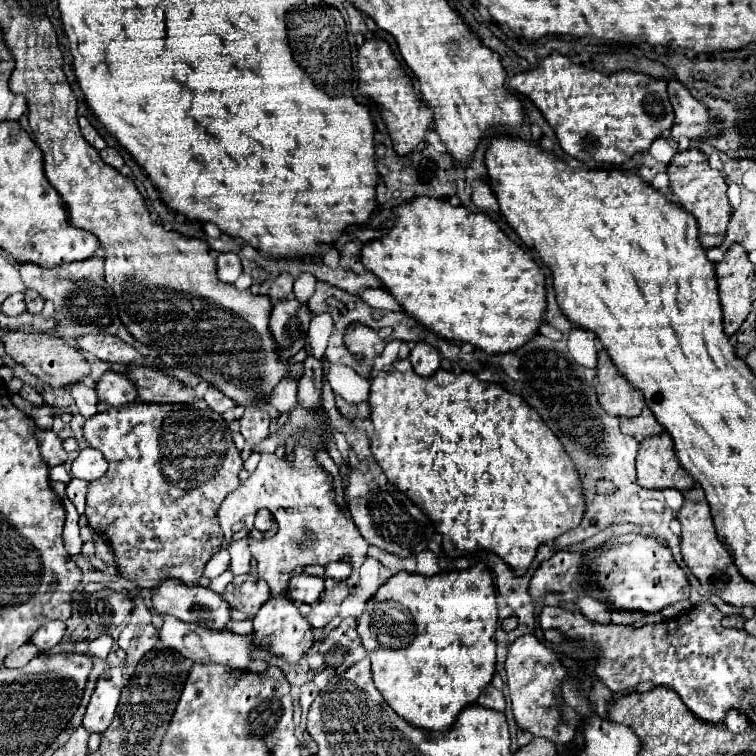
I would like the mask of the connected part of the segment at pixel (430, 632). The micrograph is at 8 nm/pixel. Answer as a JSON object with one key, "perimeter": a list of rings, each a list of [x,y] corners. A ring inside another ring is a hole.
{"perimeter":[[[479,562],[470,570],[436,574],[432,578],[408,572],[392,576],[368,602],[366,614],[358,620],[358,634],[372,660],[374,686],[382,692],[388,706],[416,728],[442,732],[452,728],[458,714],[472,706],[492,682],[496,672],[496,624],[498,608],[492,572]]]}

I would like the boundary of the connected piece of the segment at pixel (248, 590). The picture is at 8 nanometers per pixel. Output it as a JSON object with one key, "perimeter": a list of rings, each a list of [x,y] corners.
{"perimeter":[[[242,574],[234,576],[234,580],[226,586],[224,600],[230,604],[230,608],[236,608],[246,614],[256,614],[262,606],[264,600],[268,600],[270,588],[266,580],[260,580],[256,574]]]}

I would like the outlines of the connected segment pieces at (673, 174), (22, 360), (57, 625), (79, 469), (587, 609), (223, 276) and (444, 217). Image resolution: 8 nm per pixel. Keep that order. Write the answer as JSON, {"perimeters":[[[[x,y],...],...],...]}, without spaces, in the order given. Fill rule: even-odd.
{"perimeters":[[[[692,150],[692,162],[688,164],[670,164],[668,166],[668,176],[670,176],[670,190],[678,196],[680,206],[684,210],[688,210],[690,214],[694,214],[694,218],[698,220],[700,226],[700,236],[708,238],[704,248],[714,248],[710,244],[720,244],[724,240],[726,228],[728,228],[728,220],[730,220],[730,204],[728,204],[728,196],[726,196],[726,180],[720,174],[720,170],[710,168],[706,154]]],[[[6,332],[4,334],[4,346],[6,346],[6,354],[10,354],[16,364],[26,366],[26,370],[32,376],[40,378],[50,388],[70,388],[78,382],[84,382],[84,378],[90,374],[90,364],[80,354],[80,350],[70,346],[66,340],[62,340],[54,334]]],[[[48,622],[42,624],[36,634],[32,636],[32,642],[36,644],[36,648],[40,652],[48,652],[50,648],[54,648],[66,634],[66,624],[64,622]]],[[[94,448],[80,450],[78,458],[72,462],[72,476],[82,478],[86,482],[102,478],[106,474],[106,470],[108,470],[106,458]]],[[[582,596],[578,602],[576,602],[578,610],[588,618],[588,620],[594,620],[598,624],[608,624],[610,622],[610,608],[590,596]]],[[[234,252],[220,254],[218,260],[216,260],[216,272],[218,272],[218,278],[222,282],[234,284],[234,280],[242,274],[242,266],[240,266],[238,254],[234,254]]],[[[426,196],[394,208],[394,214],[396,224],[390,236],[382,236],[362,248],[362,264],[382,280],[406,314],[446,340],[468,342],[488,354],[512,352],[538,334],[546,312],[546,276],[534,258],[514,244],[490,216]]]]}

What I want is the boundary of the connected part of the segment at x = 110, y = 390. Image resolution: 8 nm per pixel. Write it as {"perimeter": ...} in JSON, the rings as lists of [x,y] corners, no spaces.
{"perimeter":[[[106,372],[98,382],[96,394],[100,402],[108,406],[124,406],[138,400],[136,384],[126,374],[118,372]]]}

